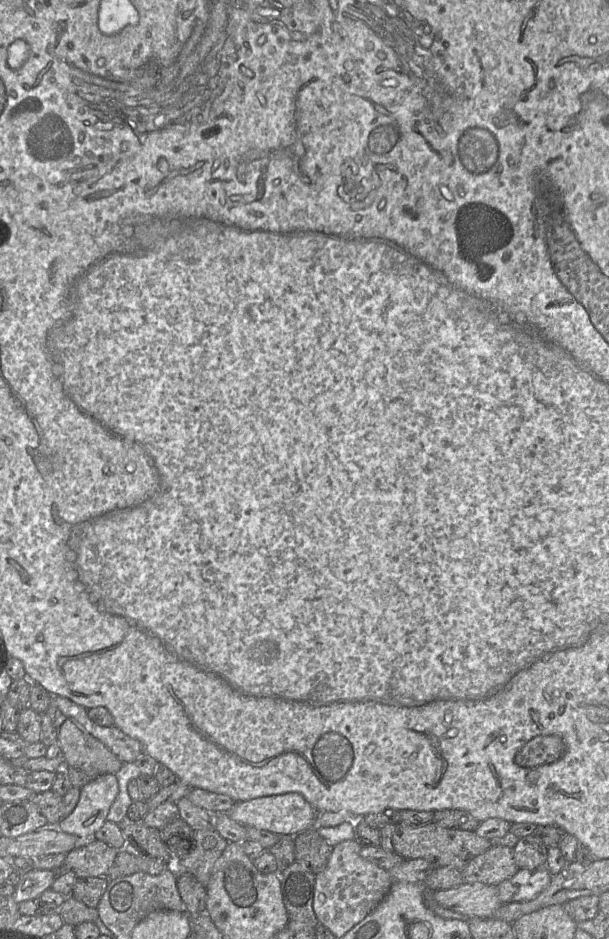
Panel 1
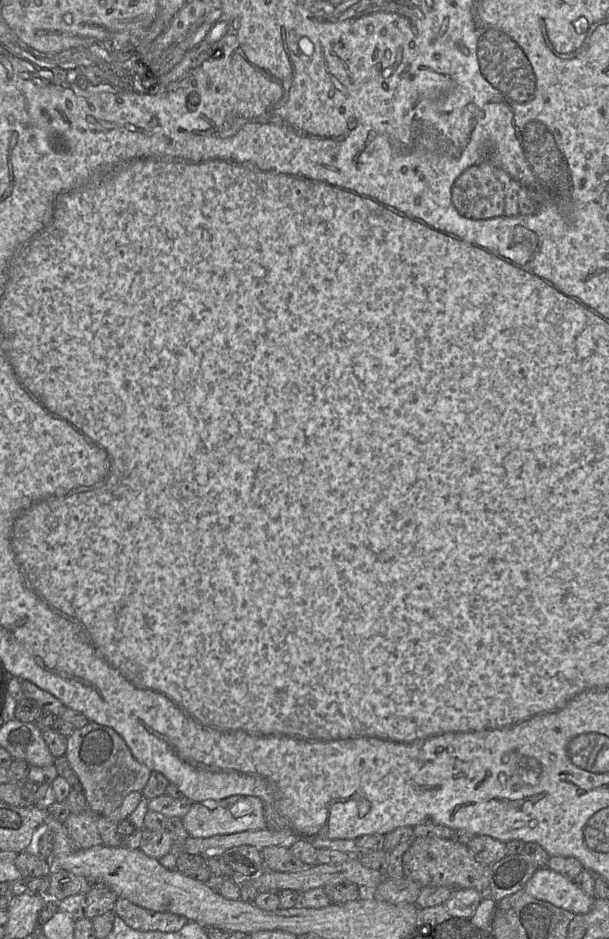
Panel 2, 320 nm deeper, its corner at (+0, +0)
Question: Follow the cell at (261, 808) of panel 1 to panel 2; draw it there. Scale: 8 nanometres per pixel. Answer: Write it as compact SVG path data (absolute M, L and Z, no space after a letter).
M233 795L219 801L195 802L182 818L182 821L187 833L193 838L205 838L266 828L263 802L258 797L250 795Z

